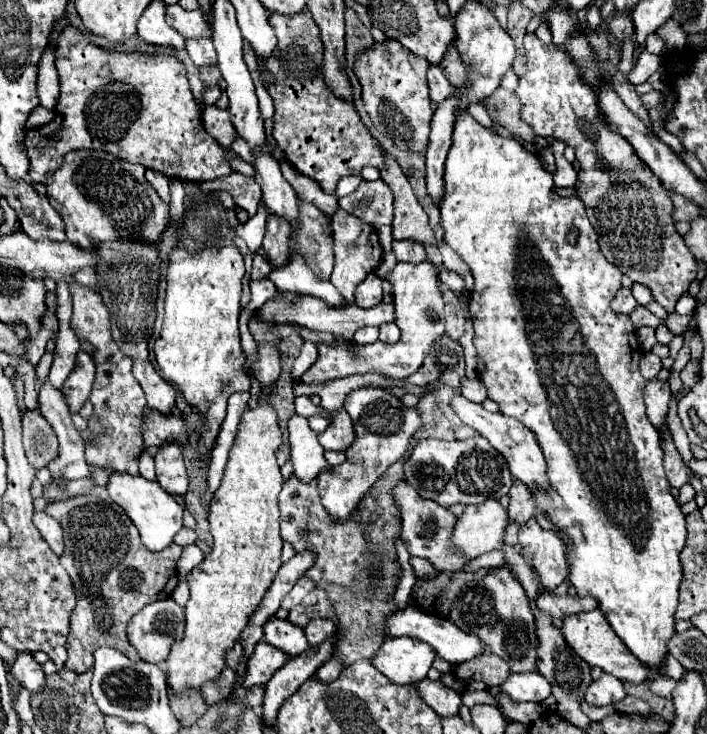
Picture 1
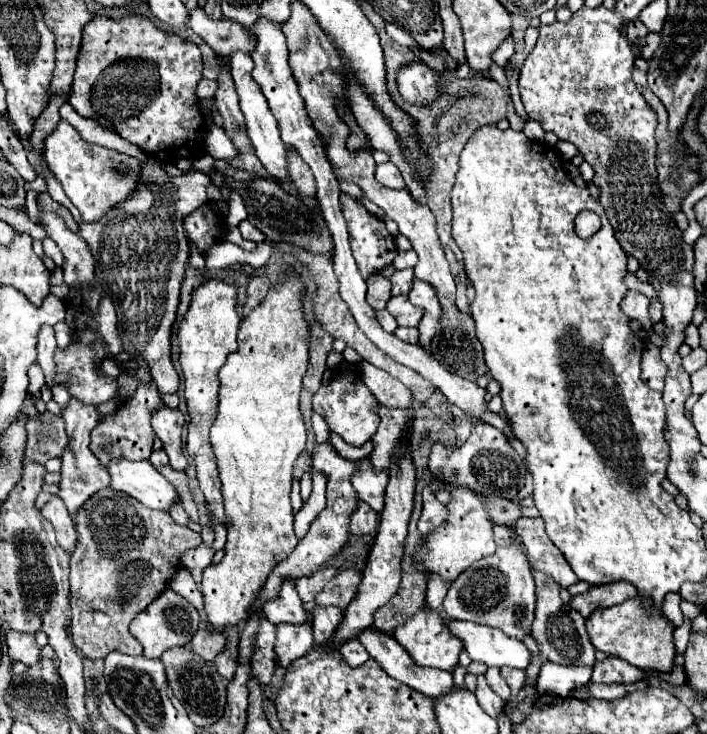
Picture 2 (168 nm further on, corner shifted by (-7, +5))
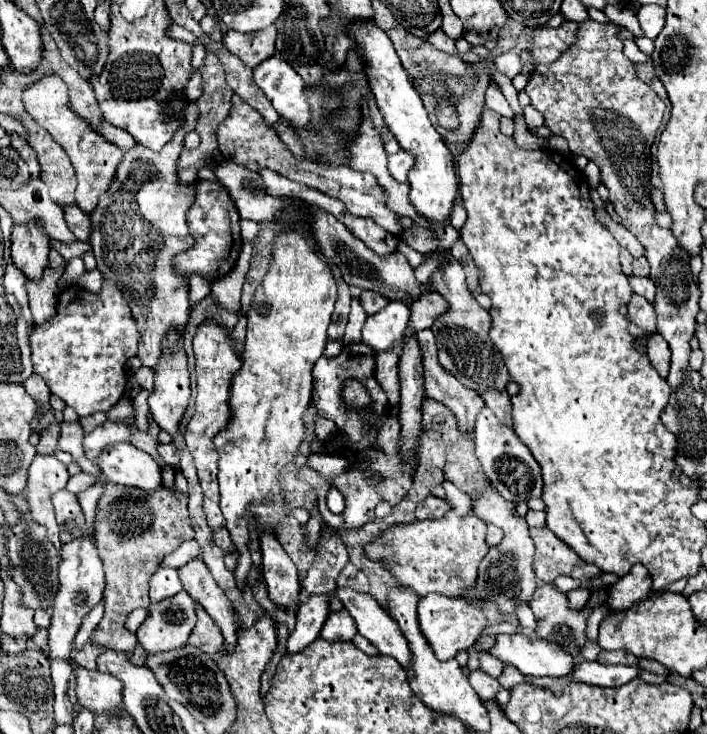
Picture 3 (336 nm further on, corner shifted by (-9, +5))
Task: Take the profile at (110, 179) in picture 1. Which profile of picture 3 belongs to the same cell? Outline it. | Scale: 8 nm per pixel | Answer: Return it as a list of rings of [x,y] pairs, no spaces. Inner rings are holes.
[[[47,75],[35,83],[31,83],[23,91],[23,105],[27,105],[27,111],[31,111],[31,117],[51,133],[51,137],[65,149],[67,157],[71,159],[75,171],[77,171],[77,191],[75,191],[75,205],[83,213],[91,213],[97,207],[99,195],[109,187],[109,183],[115,177],[115,169],[123,159],[123,151],[107,141],[103,135],[93,131],[93,127],[75,115],[75,111],[69,109],[69,91],[63,79],[59,75]]]

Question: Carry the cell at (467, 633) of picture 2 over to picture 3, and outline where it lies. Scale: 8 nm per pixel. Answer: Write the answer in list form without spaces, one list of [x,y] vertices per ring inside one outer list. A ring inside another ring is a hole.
[[[497,635],[497,645],[489,651],[503,663],[515,665],[523,675],[565,677],[571,675],[575,659],[557,643],[527,635]]]

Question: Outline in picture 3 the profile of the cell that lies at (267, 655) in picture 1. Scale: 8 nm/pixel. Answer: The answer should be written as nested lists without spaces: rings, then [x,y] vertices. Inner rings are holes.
[[[303,595],[297,611],[297,627],[289,637],[287,651],[299,653],[319,637],[329,615],[329,595]]]

